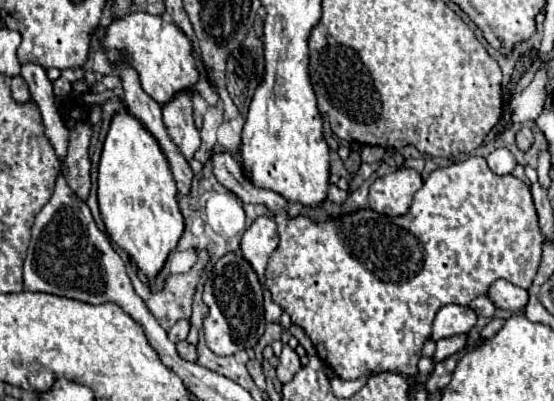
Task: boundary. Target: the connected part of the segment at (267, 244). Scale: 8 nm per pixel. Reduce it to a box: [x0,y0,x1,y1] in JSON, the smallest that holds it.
[241,217,279,283]

